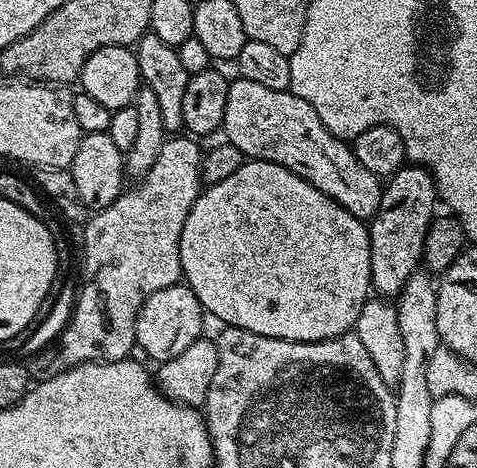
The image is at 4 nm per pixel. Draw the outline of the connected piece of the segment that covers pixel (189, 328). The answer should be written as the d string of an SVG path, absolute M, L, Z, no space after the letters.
M176 284L169 288L161 288L161 292L153 292L141 304L135 320L135 345L144 350L155 364L173 360L173 356L181 356L193 340L204 333L203 318L205 311L197 296L186 284Z

